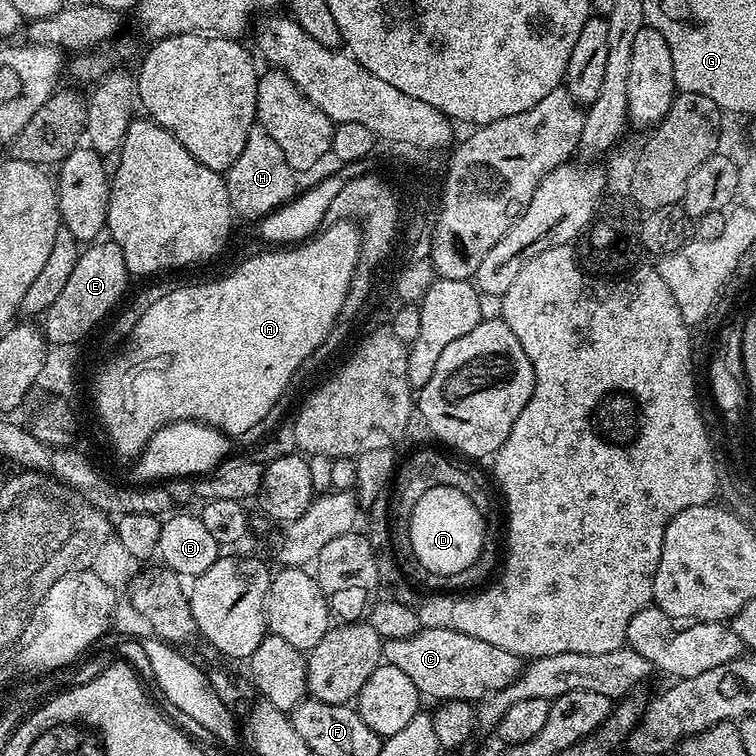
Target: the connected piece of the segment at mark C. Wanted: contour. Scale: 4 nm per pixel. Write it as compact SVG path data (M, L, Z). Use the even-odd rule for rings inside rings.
M424 626L412 636L386 640L382 644L383 663L398 666L398 670L402 670L402 674L408 675L410 682L414 682L421 697L433 696L436 702L479 702L510 686L520 676L521 657L510 654L510 650L498 650L498 646L490 646L490 642L462 634L451 626L443 627Z

